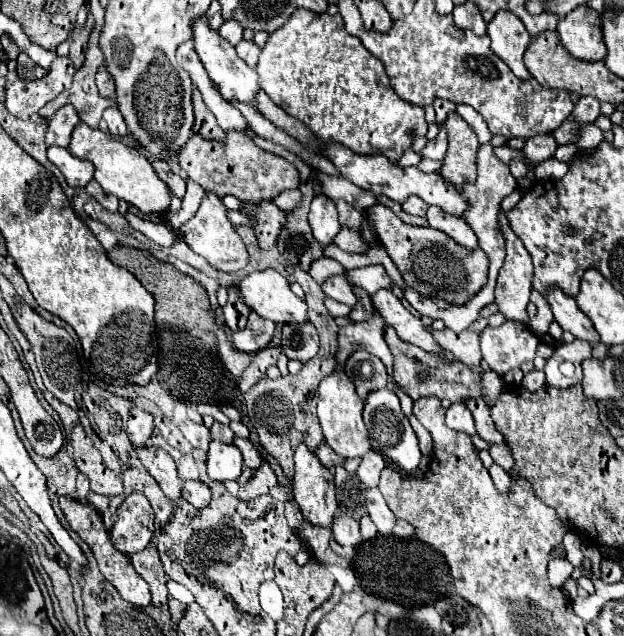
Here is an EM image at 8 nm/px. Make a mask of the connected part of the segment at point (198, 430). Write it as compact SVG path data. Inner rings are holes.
M191 423L191 429L189 429L189 433L185 435L185 439L187 439L193 447L203 449L203 451L207 451L207 445L209 445L209 441L211 441L209 429L207 429L203 423L201 423L201 425Z

